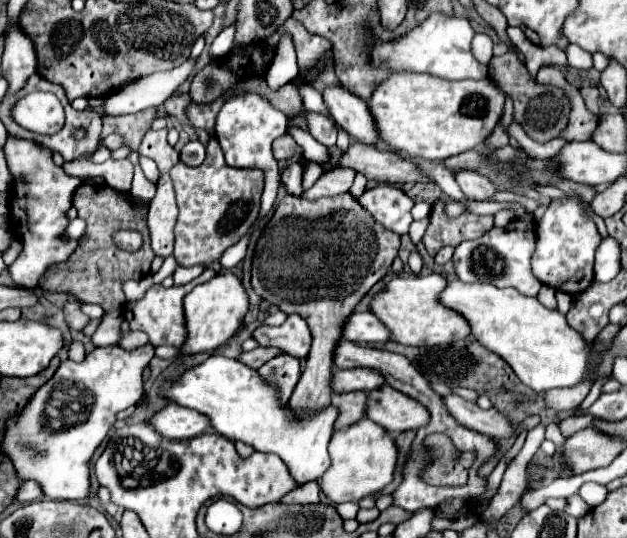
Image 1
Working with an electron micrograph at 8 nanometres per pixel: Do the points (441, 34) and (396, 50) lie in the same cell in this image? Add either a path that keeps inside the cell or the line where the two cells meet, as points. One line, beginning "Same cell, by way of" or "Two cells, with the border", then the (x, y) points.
Same cell, by way of (418, 47)

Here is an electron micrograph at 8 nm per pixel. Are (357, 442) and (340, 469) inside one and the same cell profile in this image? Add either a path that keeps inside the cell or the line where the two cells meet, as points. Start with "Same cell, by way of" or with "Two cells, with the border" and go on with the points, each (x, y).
Same cell, by way of (354, 459)

